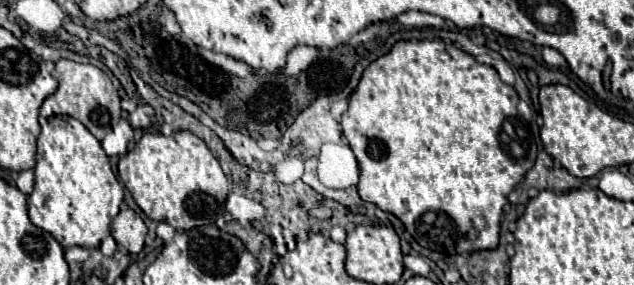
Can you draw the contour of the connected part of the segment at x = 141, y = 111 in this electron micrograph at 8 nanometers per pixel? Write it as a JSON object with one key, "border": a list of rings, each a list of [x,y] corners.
{"border":[[[140,104],[130,116],[128,116],[128,122],[132,128],[142,128],[142,130],[148,130],[154,122],[154,110],[148,106],[148,104]]]}

